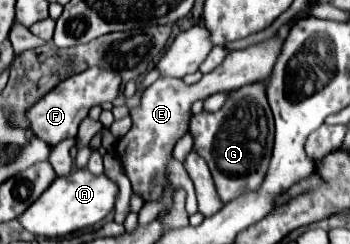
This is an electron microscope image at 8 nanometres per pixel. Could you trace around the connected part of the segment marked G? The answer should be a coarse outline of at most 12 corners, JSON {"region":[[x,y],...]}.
{"region":[[263,81],[189,121],[223,205],[259,189],[275,135]]}

